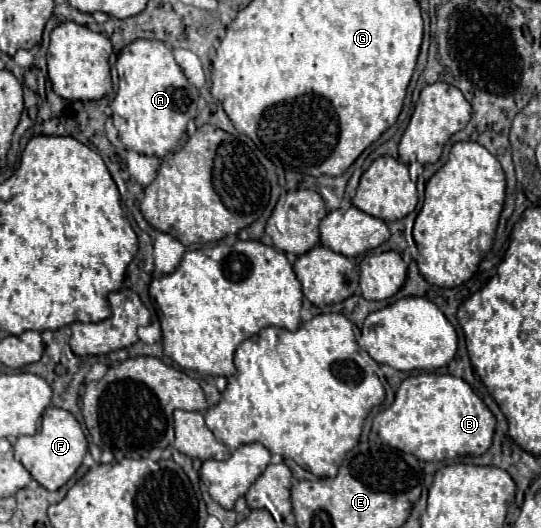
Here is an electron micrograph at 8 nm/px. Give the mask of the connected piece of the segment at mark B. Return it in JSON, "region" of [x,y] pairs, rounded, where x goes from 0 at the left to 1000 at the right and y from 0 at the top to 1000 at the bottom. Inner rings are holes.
{"region":[[[765,710],[743,722],[728,763],[699,782],[688,814],[710,839],[780,873],[837,871],[863,862],[891,862],[906,850],[917,794],[872,733],[839,710]]]}

